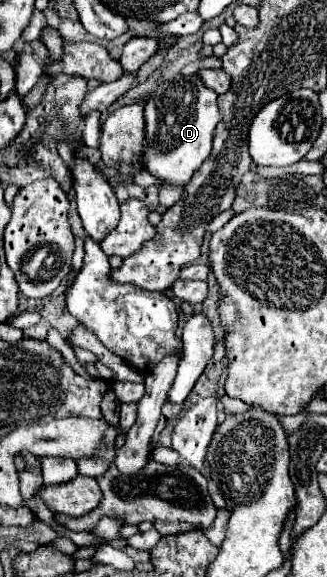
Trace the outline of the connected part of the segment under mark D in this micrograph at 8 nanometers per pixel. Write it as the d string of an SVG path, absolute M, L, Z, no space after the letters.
M178 74L172 80L162 82L148 98L146 108L146 138L142 150L142 162L150 174L164 180L170 186L188 184L190 176L208 158L212 148L212 132L220 120L218 94L206 88L198 74Z

